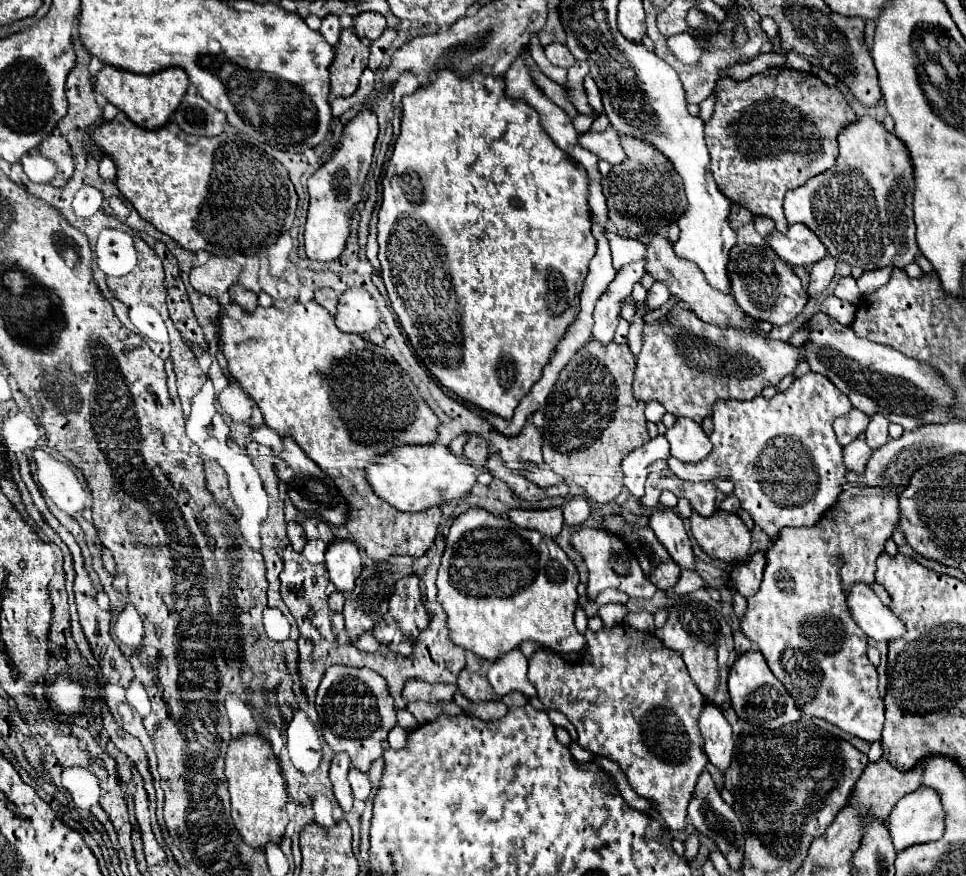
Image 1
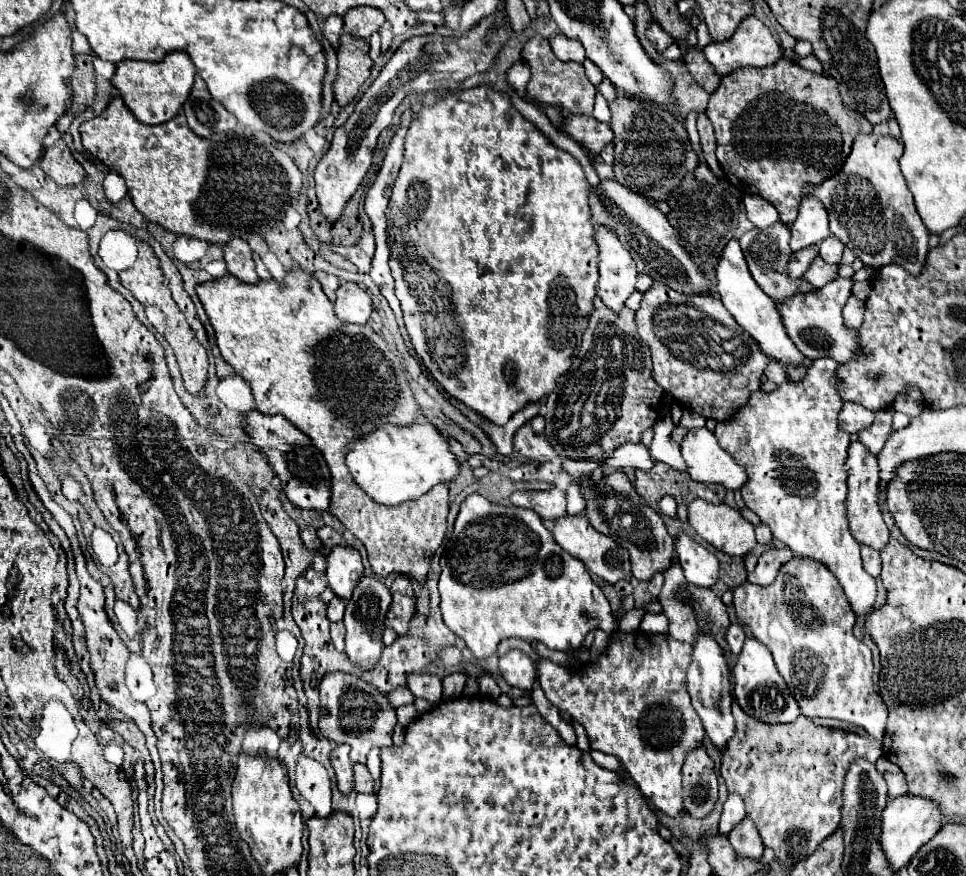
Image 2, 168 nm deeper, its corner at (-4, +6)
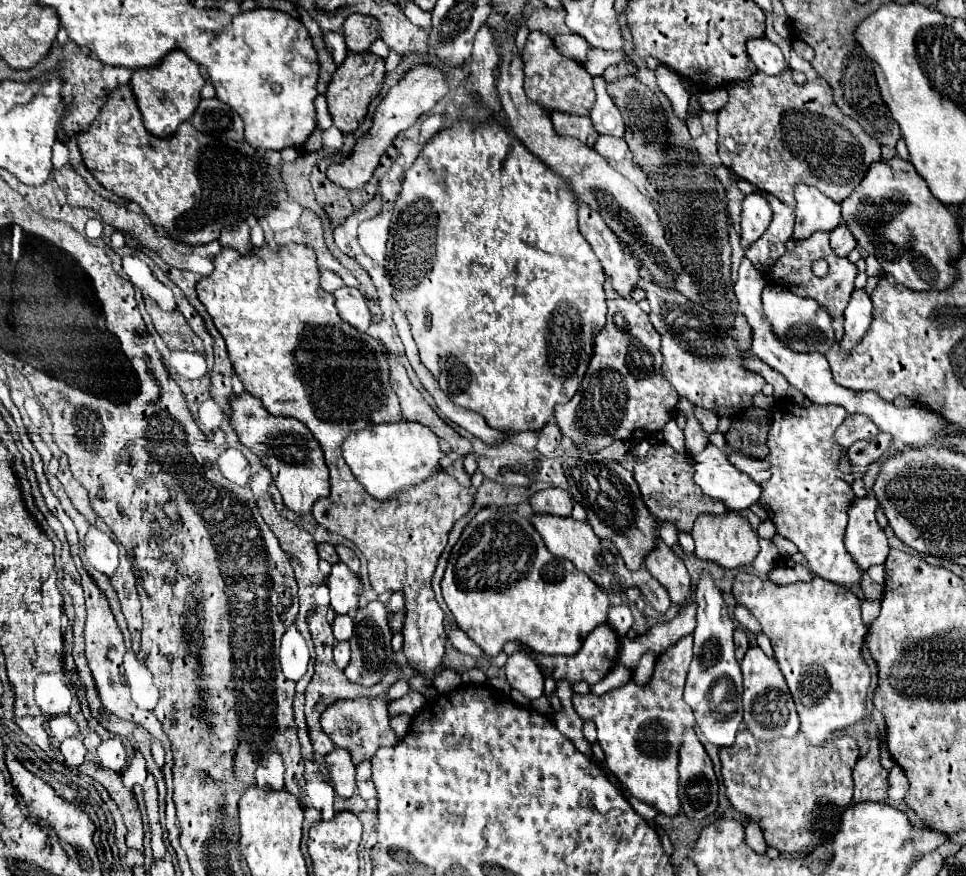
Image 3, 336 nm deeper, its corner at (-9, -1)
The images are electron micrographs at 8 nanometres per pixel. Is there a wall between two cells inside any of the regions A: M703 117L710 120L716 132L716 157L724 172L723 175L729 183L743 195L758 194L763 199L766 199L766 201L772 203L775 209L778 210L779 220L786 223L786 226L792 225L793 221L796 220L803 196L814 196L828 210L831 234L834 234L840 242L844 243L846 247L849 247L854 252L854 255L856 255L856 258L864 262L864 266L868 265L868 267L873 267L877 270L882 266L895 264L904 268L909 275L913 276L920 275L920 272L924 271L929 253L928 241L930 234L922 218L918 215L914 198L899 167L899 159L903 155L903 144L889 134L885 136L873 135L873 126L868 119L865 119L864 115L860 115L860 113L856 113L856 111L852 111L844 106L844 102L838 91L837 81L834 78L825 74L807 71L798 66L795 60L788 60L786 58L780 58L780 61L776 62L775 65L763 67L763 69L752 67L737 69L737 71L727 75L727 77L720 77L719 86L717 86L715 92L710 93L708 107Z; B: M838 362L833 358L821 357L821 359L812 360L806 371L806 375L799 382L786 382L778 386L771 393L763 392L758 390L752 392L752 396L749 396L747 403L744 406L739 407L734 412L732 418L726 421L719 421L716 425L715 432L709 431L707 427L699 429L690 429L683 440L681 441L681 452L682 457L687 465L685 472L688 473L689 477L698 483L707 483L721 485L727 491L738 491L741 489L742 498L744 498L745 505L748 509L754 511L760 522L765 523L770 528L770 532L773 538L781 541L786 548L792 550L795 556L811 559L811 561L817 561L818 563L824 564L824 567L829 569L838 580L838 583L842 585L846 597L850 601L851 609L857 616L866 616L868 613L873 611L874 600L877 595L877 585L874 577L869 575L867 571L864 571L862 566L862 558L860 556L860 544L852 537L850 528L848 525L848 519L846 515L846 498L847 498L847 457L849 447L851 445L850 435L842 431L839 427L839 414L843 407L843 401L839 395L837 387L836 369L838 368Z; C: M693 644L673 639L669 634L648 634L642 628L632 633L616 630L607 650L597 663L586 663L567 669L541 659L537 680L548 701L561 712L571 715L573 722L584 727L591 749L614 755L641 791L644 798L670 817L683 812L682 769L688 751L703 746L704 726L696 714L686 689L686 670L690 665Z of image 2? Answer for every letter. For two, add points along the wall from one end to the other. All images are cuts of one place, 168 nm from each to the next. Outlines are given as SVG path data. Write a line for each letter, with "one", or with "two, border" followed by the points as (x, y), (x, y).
A: two, border (871, 134), (860, 133), (839, 170), (818, 184), (809, 184), (802, 191), (803, 195)
B: two, border (715, 432), (714, 436), (717, 442), (745, 471), (747, 480), (741, 488)
C: one

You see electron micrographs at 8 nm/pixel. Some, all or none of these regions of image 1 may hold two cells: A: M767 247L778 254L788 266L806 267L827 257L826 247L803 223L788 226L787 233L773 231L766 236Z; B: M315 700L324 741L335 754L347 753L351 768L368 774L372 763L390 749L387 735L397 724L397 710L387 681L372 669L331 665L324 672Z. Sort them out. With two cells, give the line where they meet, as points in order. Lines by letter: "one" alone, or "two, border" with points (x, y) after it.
A: one
B: one

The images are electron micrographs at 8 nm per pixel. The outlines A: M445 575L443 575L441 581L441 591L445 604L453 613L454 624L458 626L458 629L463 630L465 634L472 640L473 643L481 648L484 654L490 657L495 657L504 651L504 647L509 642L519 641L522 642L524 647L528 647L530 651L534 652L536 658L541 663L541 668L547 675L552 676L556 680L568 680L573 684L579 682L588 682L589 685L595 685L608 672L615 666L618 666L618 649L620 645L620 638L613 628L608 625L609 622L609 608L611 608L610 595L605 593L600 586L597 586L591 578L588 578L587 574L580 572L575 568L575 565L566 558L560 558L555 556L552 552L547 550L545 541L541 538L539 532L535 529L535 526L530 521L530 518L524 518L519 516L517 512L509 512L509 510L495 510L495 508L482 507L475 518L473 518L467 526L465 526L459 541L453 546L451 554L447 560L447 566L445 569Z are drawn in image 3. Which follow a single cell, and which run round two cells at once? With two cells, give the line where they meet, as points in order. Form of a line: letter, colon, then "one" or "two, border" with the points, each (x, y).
A: two, border (607, 624), (593, 629), (571, 655), (535, 654)

